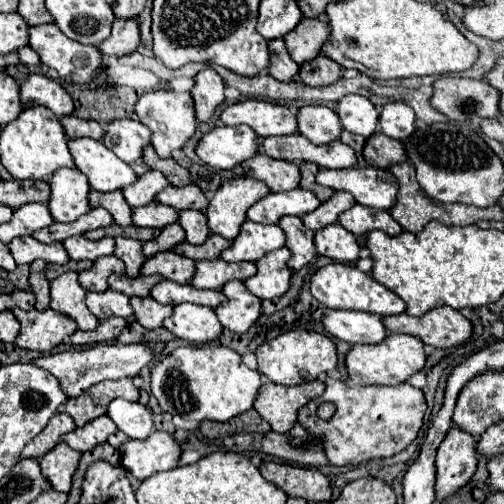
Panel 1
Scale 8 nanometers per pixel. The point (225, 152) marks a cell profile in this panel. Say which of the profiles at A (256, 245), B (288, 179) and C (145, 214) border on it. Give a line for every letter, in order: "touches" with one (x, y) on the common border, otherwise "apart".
A: apart
B: touches (247, 159)
C: apart

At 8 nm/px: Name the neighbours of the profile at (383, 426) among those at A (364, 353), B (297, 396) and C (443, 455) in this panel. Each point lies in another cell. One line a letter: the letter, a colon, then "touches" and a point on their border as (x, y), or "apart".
A: touches (375, 384)
B: touches (309, 401)
C: apart

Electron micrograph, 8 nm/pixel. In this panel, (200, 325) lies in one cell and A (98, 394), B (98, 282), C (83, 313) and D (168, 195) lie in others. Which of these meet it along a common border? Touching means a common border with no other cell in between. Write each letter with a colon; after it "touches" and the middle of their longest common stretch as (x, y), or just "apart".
A: apart
B: apart
C: apart
D: apart

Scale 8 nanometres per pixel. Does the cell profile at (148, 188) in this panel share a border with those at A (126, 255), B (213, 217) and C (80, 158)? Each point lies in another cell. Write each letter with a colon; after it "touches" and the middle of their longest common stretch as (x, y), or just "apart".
A: apart
B: apart
C: touches (129, 183)

